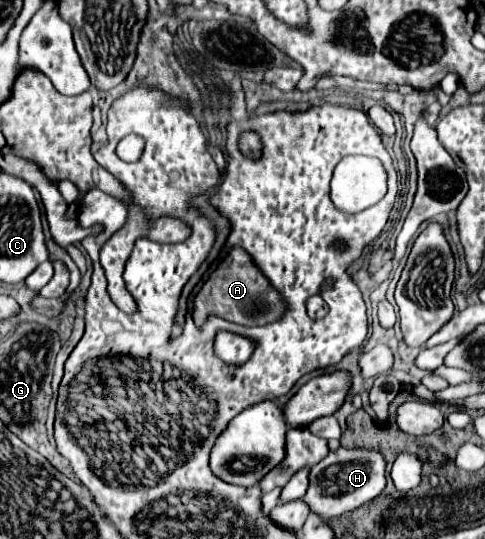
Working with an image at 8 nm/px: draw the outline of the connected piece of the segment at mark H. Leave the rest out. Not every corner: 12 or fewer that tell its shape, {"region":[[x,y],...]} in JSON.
{"region":[[337,448],[311,468],[303,502],[329,520],[385,488],[385,460]]}

